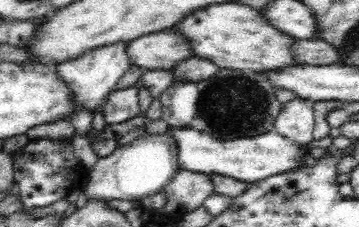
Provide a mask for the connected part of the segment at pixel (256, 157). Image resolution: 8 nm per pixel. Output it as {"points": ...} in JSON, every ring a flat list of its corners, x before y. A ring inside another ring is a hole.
{"points":[[169,129,177,142,177,161,180,169,187,169,193,173,216,173,223,177,247,182,249,185,262,181,280,173,291,172,299,168,297,159,305,157,309,151,307,147,297,149,293,142,275,132,262,133,258,136,244,137,232,140,220,140,209,133,195,129]]}

